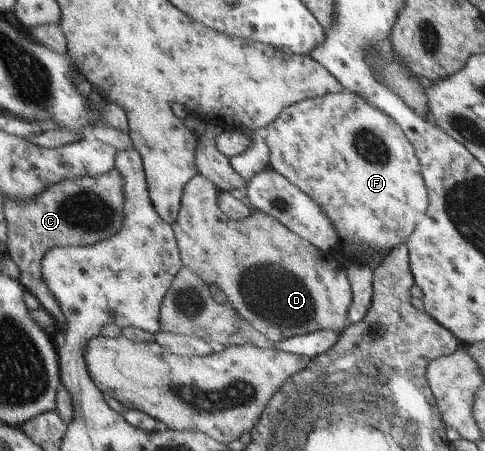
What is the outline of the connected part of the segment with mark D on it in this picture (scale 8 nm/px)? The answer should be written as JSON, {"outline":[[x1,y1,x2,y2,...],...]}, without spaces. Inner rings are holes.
{"outline":[[199,172,184,190,179,219,171,224,175,228,184,266,197,273,209,286,217,286,237,313,275,343,313,331,342,331,349,324,352,290,341,262,266,212,251,208,255,213,248,220,232,219,220,209,218,194,212,181]]}

